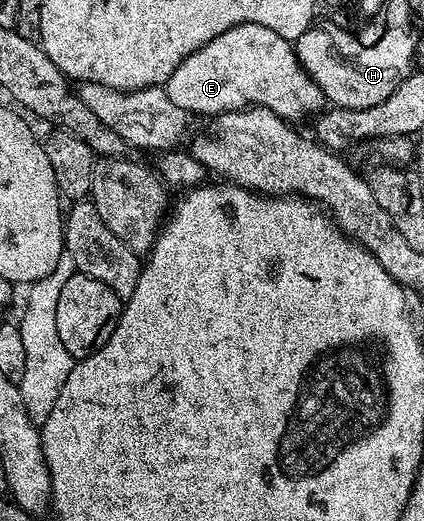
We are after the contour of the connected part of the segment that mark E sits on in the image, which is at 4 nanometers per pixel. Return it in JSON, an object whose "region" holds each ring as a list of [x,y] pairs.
{"region":[[[256,23],[237,25],[216,35],[216,39],[212,39],[192,55],[188,55],[188,59],[184,59],[180,67],[172,71],[164,88],[168,99],[172,99],[176,107],[184,107],[191,115],[197,115],[197,113],[217,115],[259,105],[272,111],[276,116],[284,118],[287,123],[299,123],[298,121],[304,120],[309,113],[321,114],[328,105],[325,94],[298,62],[295,46],[280,35],[276,35],[276,31],[268,27],[260,27]]]}

